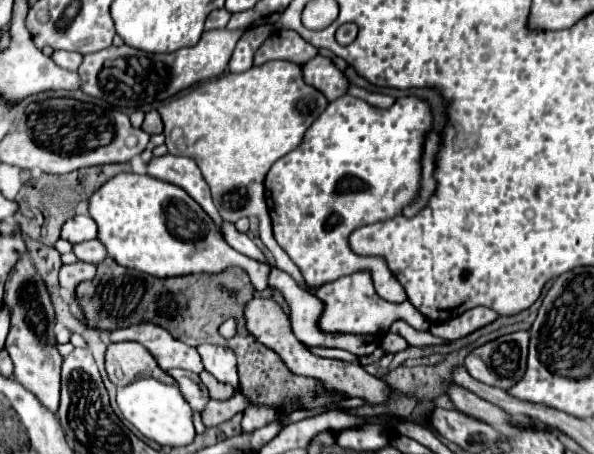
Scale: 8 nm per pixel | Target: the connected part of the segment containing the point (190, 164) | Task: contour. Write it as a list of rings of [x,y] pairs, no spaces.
[[[170,153],[164,155],[164,157],[154,157],[148,163],[148,175],[182,187],[196,203],[200,203],[200,207],[220,227],[222,217],[220,217],[218,209],[214,207],[214,201],[212,201],[212,195],[210,195],[210,187],[202,179],[202,173],[200,173],[200,169],[196,167],[196,163],[192,159],[174,157]]]

